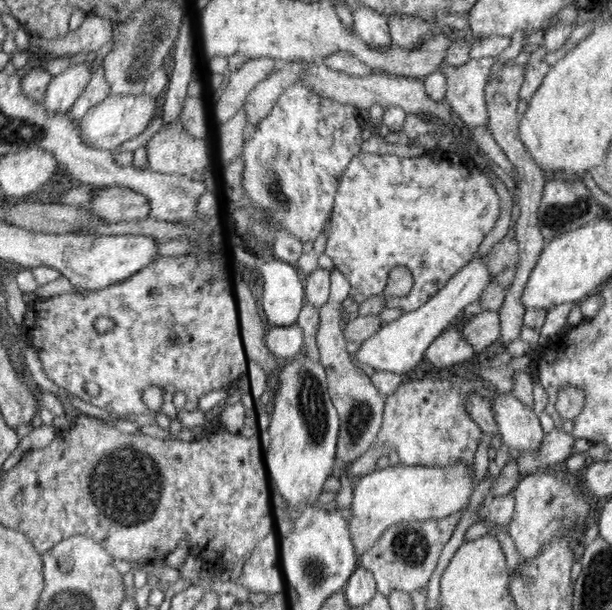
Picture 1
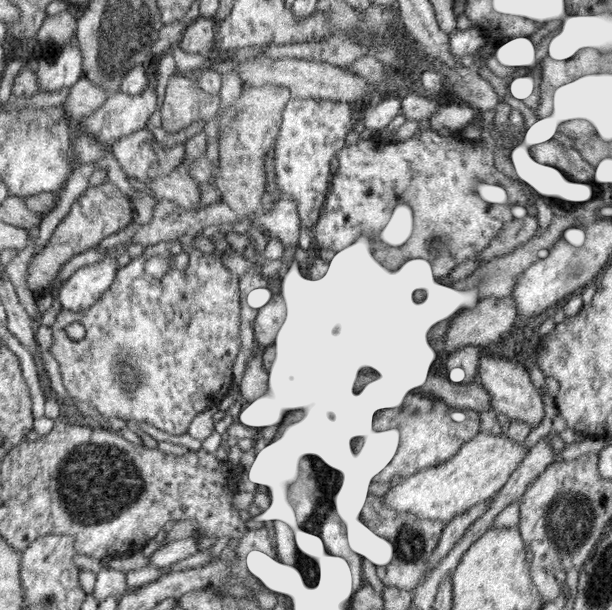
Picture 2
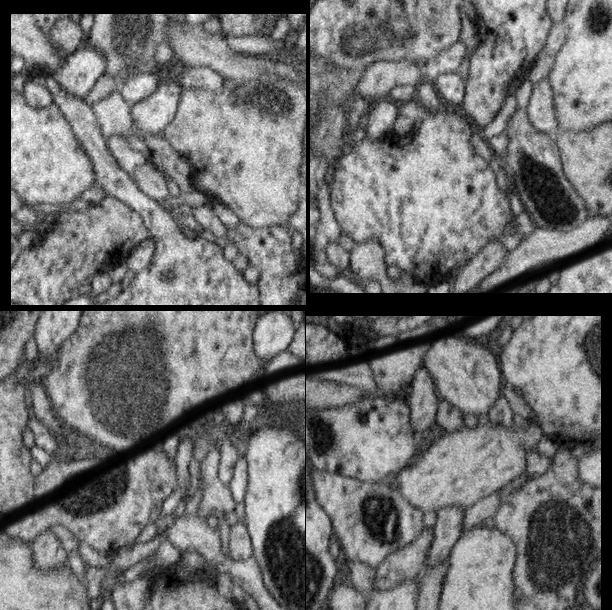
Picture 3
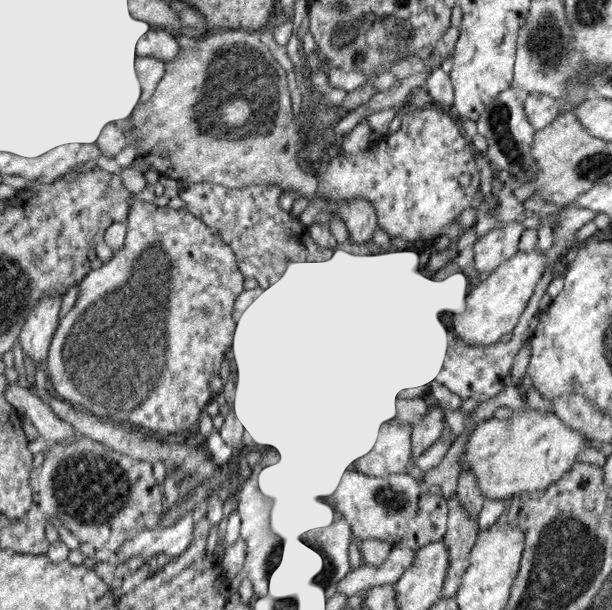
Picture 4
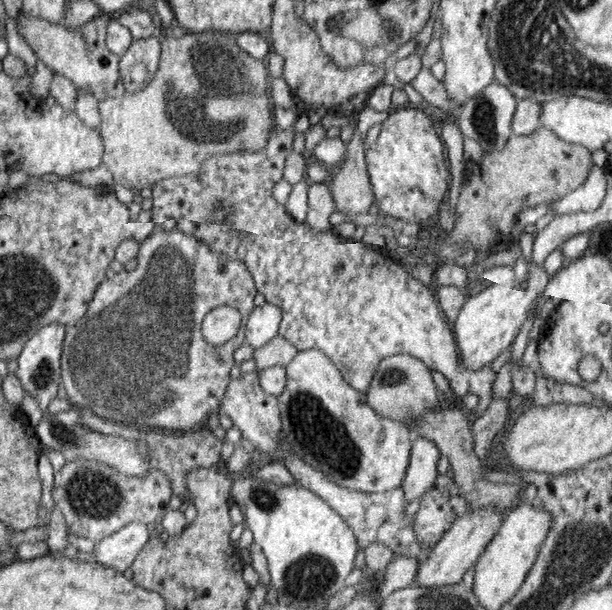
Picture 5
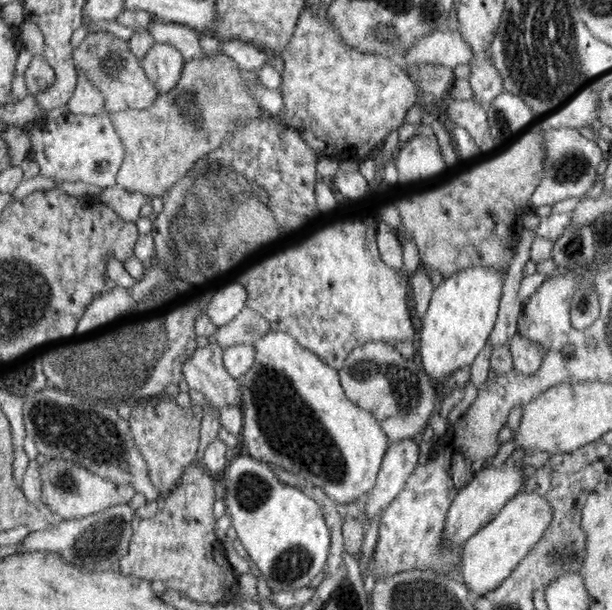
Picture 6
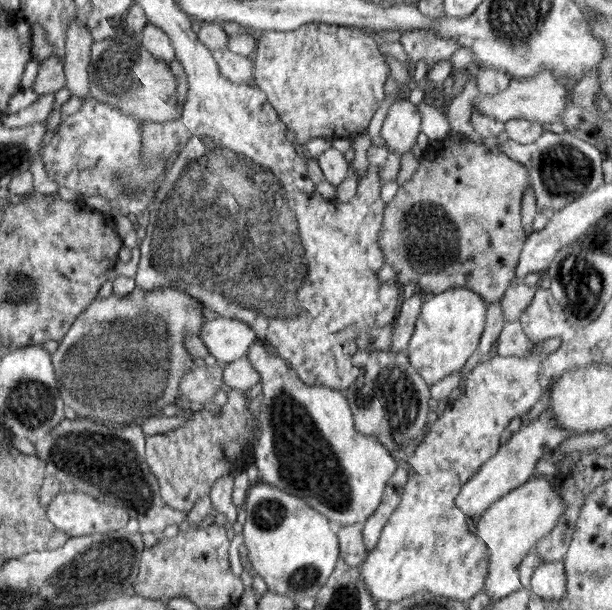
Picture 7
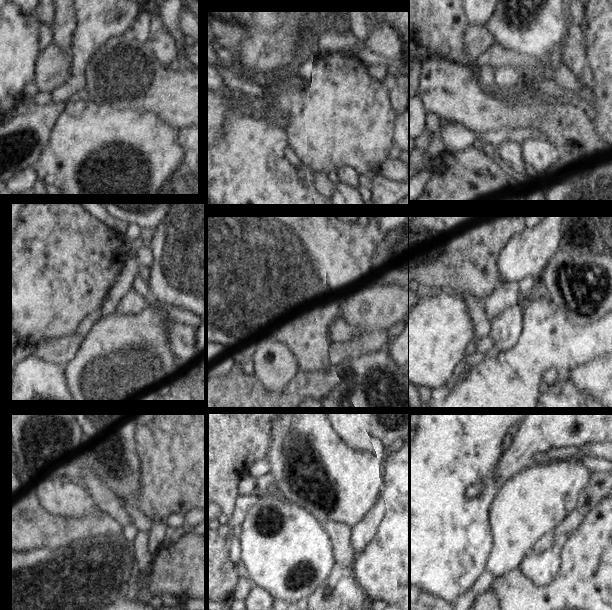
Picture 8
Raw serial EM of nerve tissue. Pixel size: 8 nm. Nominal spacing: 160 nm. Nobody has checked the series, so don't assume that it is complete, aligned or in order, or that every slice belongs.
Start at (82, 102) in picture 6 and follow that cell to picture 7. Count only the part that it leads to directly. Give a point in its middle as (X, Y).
(78, 42)

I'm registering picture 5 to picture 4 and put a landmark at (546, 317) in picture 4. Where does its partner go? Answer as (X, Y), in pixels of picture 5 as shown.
(554, 326)

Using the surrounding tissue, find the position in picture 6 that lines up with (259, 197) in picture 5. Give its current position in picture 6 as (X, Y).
(284, 222)

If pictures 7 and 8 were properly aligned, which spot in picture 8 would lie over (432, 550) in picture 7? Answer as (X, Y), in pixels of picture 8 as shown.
(423, 533)

